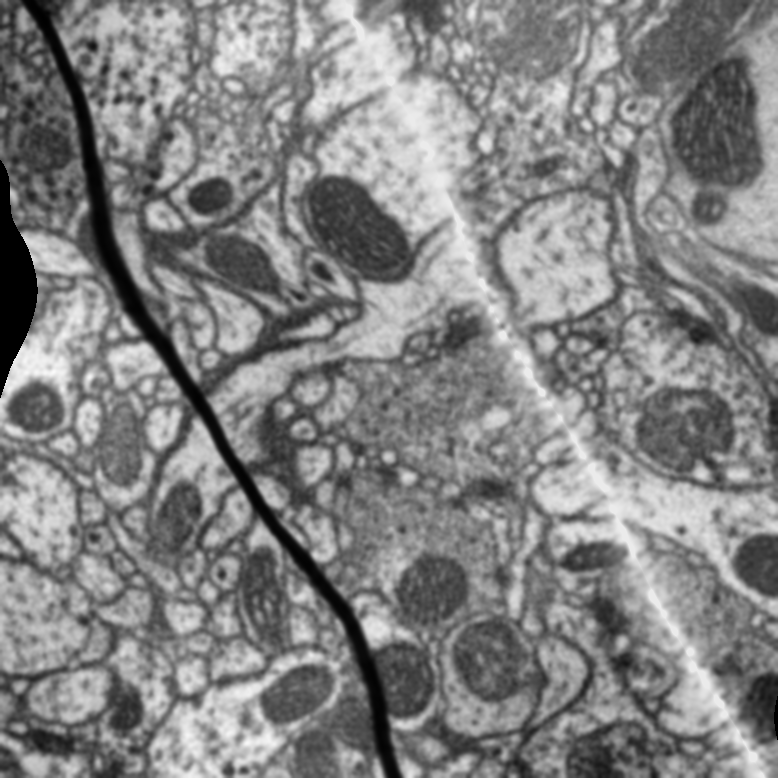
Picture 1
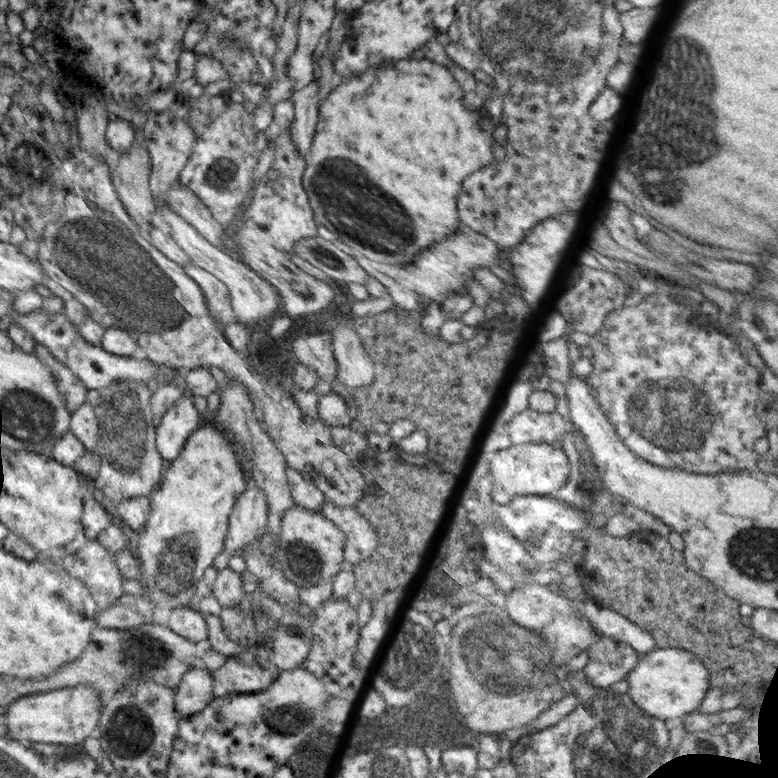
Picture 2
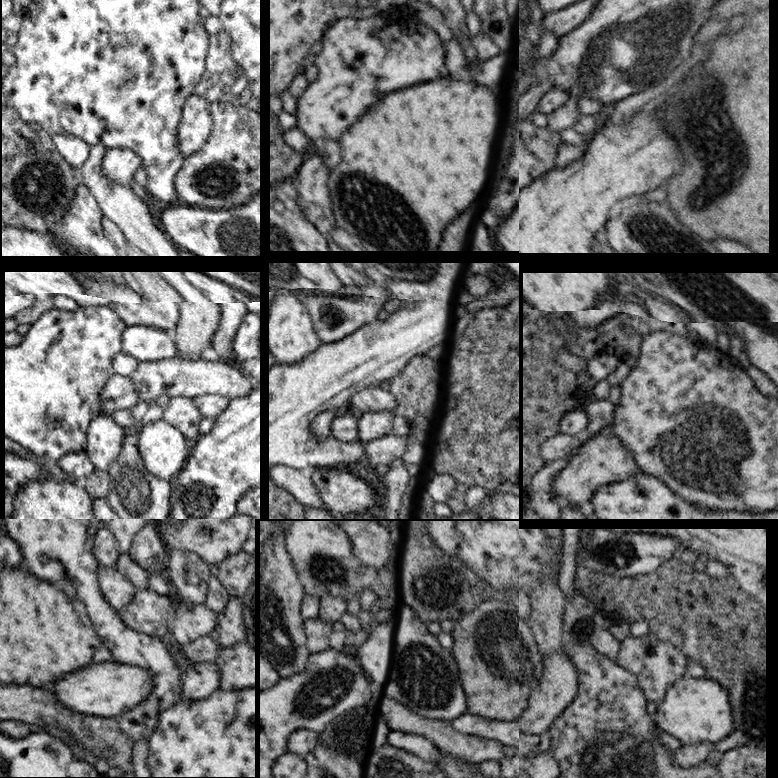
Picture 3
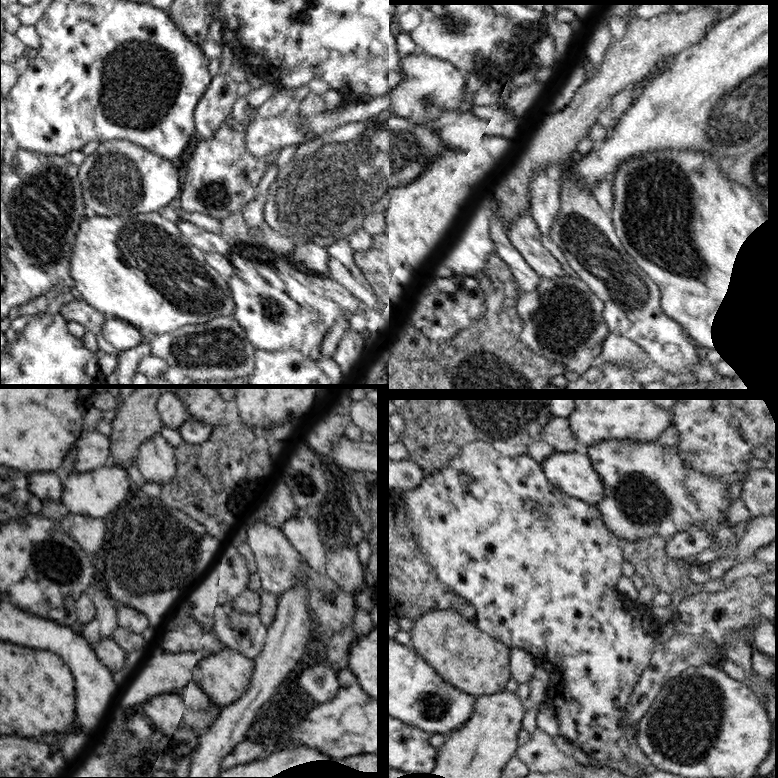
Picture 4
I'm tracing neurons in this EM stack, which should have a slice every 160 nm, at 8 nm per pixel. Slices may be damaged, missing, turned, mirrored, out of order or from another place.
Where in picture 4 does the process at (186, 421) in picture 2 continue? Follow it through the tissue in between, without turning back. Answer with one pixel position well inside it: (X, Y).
(93, 494)

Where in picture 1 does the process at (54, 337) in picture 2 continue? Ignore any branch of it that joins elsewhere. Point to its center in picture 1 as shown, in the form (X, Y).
(130, 361)

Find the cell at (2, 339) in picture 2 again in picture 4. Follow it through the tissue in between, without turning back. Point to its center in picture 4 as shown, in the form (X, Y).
(23, 412)

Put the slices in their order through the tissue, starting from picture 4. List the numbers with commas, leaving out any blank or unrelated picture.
4, 3, 1, 2

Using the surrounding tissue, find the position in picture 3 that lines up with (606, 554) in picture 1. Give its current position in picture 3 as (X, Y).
(599, 552)

